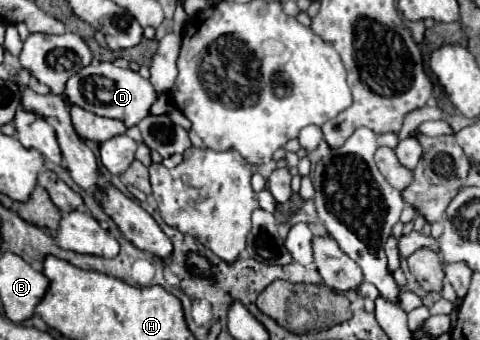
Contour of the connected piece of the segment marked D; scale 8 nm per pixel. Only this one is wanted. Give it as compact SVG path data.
M92 62L90 66L82 68L68 80L64 94L70 104L78 104L84 110L104 118L120 120L126 128L132 128L142 118L146 118L150 114L150 106L158 98L154 86L148 80L144 80L138 72L118 68L112 62Z

